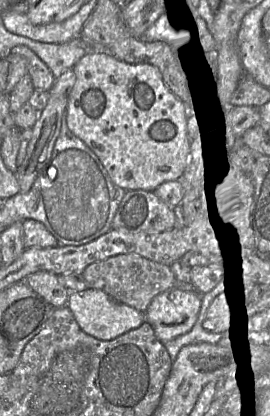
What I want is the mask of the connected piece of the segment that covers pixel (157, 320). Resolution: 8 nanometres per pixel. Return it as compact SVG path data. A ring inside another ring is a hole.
M178 285L155 296L145 311L146 322L153 327L156 337L163 343L189 332L196 322L197 314L199 316L200 313L199 292L185 291Z

